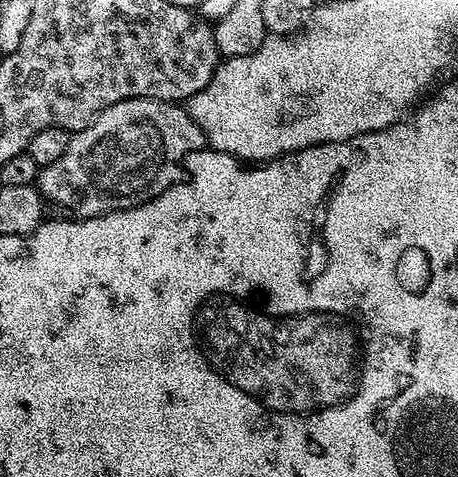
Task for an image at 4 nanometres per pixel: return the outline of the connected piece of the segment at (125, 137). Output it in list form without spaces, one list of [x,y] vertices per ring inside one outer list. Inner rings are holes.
[[[123,100],[102,110],[81,132],[73,132],[66,154],[40,170],[38,187],[45,201],[69,208],[76,218],[105,216],[123,208],[136,208],[162,194],[182,176],[182,165],[192,152],[199,152],[206,141],[202,130],[190,118],[187,107],[166,100]]]

